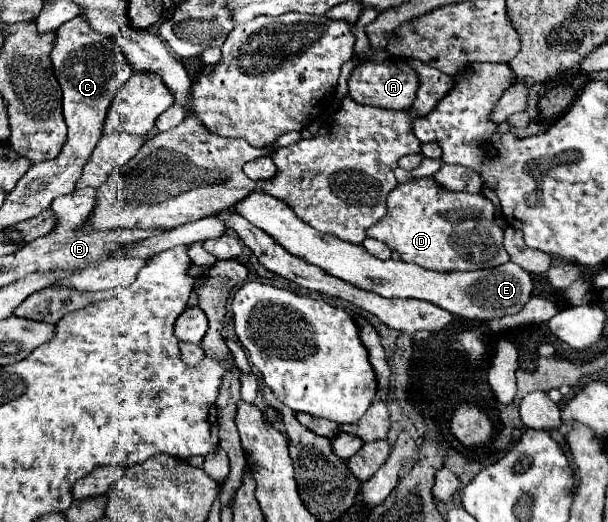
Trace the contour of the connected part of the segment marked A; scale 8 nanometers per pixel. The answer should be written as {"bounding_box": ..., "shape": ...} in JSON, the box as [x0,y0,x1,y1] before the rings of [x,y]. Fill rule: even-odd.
{"bounding_box":[349,57,419,109],"shape":[[[399,57],[397,63],[391,59],[387,63],[363,63],[353,69],[349,77],[349,95],[353,101],[383,109],[409,109],[415,101],[419,79],[415,71]]]}

